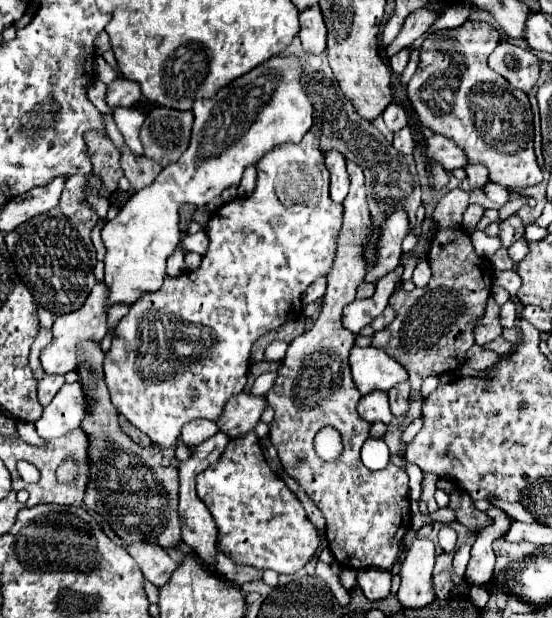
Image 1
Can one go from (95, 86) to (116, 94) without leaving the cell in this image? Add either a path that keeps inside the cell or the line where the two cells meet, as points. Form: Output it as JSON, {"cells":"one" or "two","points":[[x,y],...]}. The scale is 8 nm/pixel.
{"cells":"two","points":[[107,85],[105,101],[107,107],[110,107],[112,112]]}

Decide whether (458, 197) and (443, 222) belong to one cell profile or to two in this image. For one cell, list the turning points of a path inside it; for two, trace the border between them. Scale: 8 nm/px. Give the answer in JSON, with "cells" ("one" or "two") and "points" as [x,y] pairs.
{"cells":"one","points":[[443,216]]}

